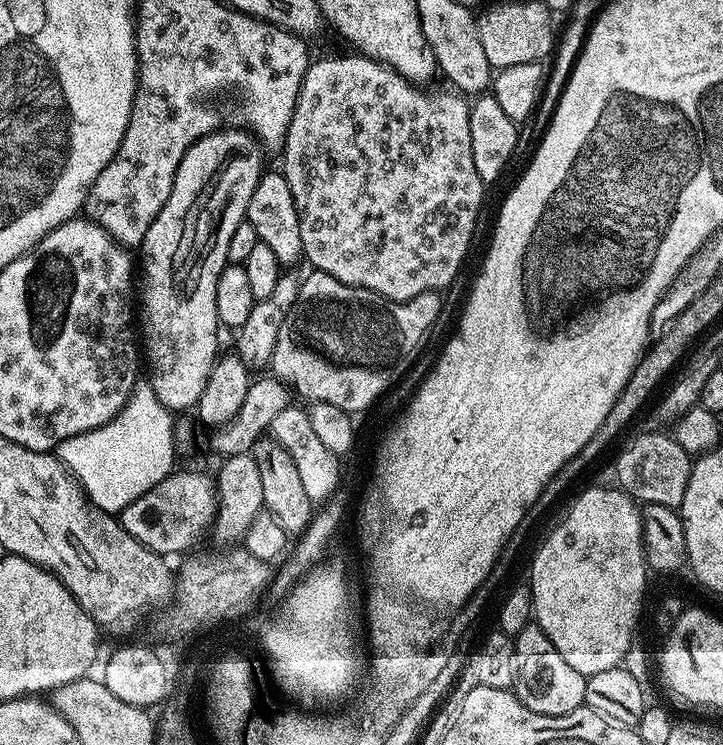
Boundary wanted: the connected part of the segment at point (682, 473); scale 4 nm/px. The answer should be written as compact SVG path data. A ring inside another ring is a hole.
M667 431L644 432L641 436L634 437L621 450L620 457L616 460L615 483L641 505L657 504L658 506L679 509L682 498L686 494L686 482L690 482L692 462L693 457L689 456L686 450L682 450L682 446L678 446L678 442Z

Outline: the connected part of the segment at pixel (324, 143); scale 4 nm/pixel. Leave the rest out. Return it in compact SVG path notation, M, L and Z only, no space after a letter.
M363 54L351 55L332 56L329 60L313 59L309 63L302 86L298 90L288 132L282 141L282 171L290 186L290 194L294 194L294 206L298 210L303 259L308 259L315 271L330 274L338 278L338 282L349 284L352 288L362 288L389 302L418 298L423 292L440 292L459 274L460 267L468 256L468 247L476 232L476 219L480 216L486 191L484 180L478 178L478 169L474 166L474 149L470 146L469 101L459 91L431 92L428 86L413 82L389 64L381 64Z

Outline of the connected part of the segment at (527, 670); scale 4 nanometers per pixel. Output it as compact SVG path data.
M529 622L514 638L514 666L516 667L516 683L514 691L517 698L530 710L547 716L570 714L574 710L585 707L587 679L558 650L554 650L554 642L546 638L540 625Z

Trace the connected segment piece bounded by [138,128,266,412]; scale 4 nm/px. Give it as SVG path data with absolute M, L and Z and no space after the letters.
M222 128L211 132L209 136L203 136L198 142L194 142L190 146L190 150L186 150L186 154L174 174L174 186L170 190L170 198L166 198L166 206L162 206L162 210L158 210L158 218L154 218L154 222L150 222L150 230L146 230L146 238L138 249L139 255L144 255L144 289L141 292L139 289L138 292L138 322L142 346L145 350L146 366L147 369L148 366L150 368L148 383L154 390L154 394L157 395L158 400L171 412L195 407L198 398L201 397L202 390L205 389L206 378L209 377L210 370L218 358L218 330L220 331L216 308L218 278L228 264L230 237L233 236L234 230L238 230L240 223L247 217L248 207L250 206L250 194L254 194L254 186L258 186L261 175L266 168L264 156L260 153L260 148L262 149L261 141L251 131L243 128Z

